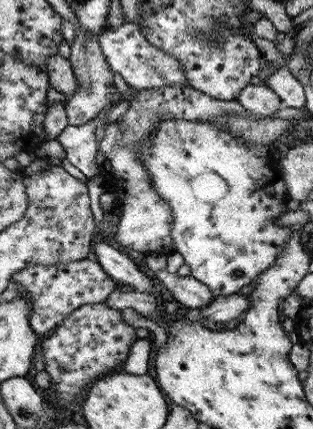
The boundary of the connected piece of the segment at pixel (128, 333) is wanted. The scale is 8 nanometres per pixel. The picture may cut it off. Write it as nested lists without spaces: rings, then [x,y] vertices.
[[[103,303],[83,305],[71,311],[48,334],[37,344],[35,354],[41,354],[44,373],[53,389],[53,402],[59,406],[71,404],[95,379],[122,365],[129,346],[138,339],[135,329],[121,318],[121,310],[109,309]]]

